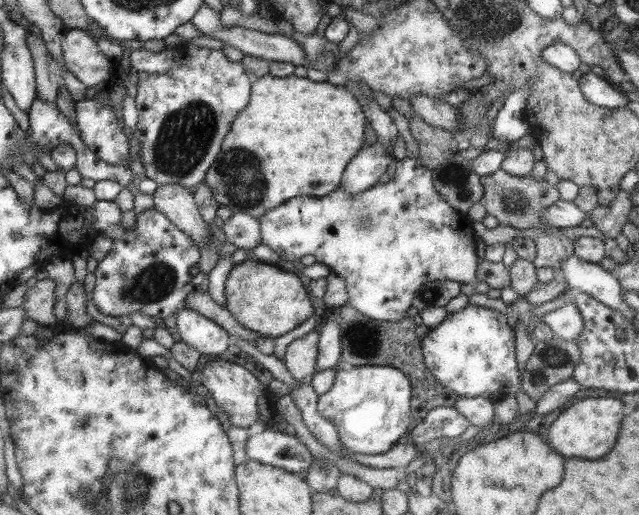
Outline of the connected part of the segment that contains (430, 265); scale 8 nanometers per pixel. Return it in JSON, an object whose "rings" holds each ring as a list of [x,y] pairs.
{"rings":[[[403,157],[402,159],[395,159],[395,171],[392,177],[385,177],[383,180],[380,180],[372,185],[370,189],[363,190],[355,195],[345,193],[344,189],[338,186],[332,193],[325,194],[323,197],[309,197],[306,195],[294,197],[291,198],[290,201],[283,202],[282,205],[278,205],[275,209],[268,210],[260,216],[258,220],[261,234],[261,244],[269,246],[281,259],[285,260],[293,261],[294,259],[299,259],[305,254],[314,256],[316,263],[322,263],[336,276],[343,278],[346,294],[348,294],[346,305],[350,306],[350,308],[354,308],[354,310],[362,316],[366,316],[366,318],[370,318],[372,320],[396,322],[405,318],[406,311],[410,308],[412,295],[414,295],[414,292],[416,292],[418,287],[421,284],[424,284],[424,282],[448,280],[459,283],[465,282],[471,285],[475,285],[478,282],[475,277],[475,232],[472,232],[470,222],[462,216],[462,213],[454,212],[454,207],[452,207],[449,203],[444,202],[444,199],[439,197],[438,191],[436,191],[433,186],[431,170],[422,165],[418,158],[414,159],[412,157]]]}

